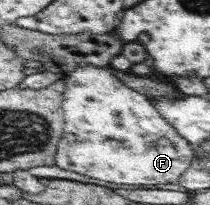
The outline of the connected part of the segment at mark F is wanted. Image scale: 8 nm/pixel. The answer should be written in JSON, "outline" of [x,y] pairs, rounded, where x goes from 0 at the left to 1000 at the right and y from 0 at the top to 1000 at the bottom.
{"outline":[[[405,317],[295,366],[310,395],[300,463],[305,639],[276,688],[257,756],[262,810],[305,834],[352,834],[533,907],[614,917],[743,917],[762,898],[800,917],[843,912],[852,868],[900,824],[914,702],[771,571],[695,468],[605,429],[514,327]]]}

